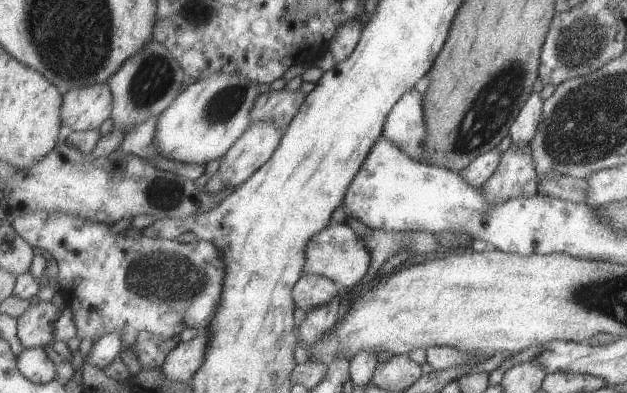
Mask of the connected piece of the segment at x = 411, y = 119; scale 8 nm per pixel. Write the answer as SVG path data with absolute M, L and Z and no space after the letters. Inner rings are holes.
M413 88L404 92L387 113L382 136L398 146L409 158L423 162L426 126L421 104L421 93Z

